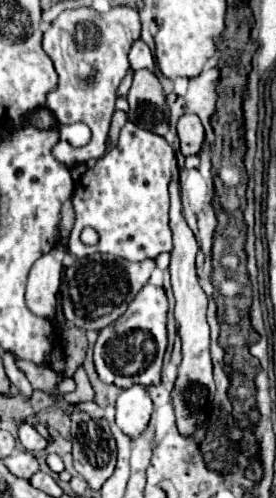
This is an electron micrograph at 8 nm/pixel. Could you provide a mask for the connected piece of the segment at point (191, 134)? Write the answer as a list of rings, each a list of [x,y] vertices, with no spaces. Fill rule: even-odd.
[[[186,113],[178,121],[178,137],[180,137],[180,151],[182,155],[200,155],[204,145],[204,127],[198,119],[198,115]]]

